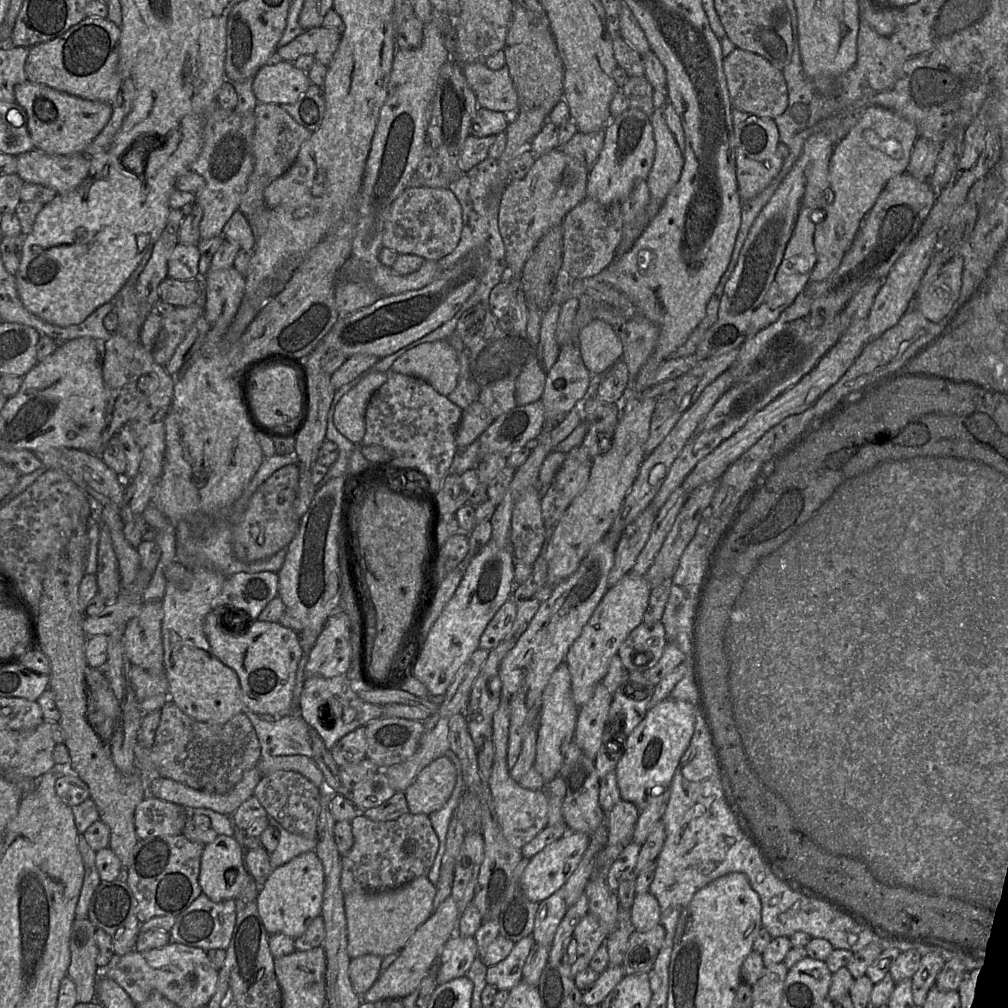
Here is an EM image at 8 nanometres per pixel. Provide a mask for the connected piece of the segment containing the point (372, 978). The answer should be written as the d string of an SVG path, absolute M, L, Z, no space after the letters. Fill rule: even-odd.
M374 954L351 959L349 977L356 994L362 996L376 982L380 975L382 961L383 957Z

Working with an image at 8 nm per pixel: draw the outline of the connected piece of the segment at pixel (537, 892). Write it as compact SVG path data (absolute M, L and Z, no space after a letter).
M568 831L566 835L535 854L530 859L520 879L524 895L530 901L539 903L561 889L577 868L589 843L590 836L588 834Z

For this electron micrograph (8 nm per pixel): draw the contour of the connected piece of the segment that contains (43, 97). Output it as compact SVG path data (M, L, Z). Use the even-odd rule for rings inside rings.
M28 80L14 88L15 99L26 112L28 131L35 149L53 155L70 155L82 153L91 141L109 122L112 108L108 103L90 101L64 92L57 91L46 85L32 83Z

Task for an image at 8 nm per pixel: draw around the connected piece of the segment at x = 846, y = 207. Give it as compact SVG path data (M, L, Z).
M871 106L847 135L835 144L829 163L829 188L821 195L820 205L811 215L810 236L816 263L810 282L823 281L837 270L861 221L871 211L887 182L906 172L918 136L918 130L910 120L893 110Z

